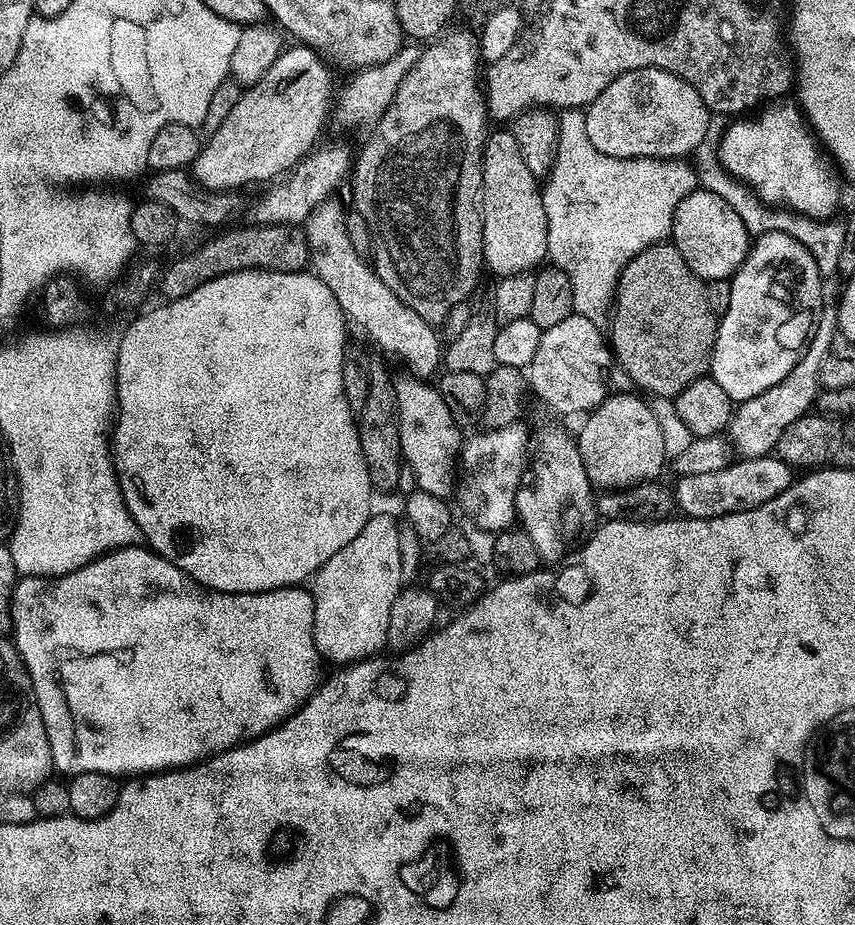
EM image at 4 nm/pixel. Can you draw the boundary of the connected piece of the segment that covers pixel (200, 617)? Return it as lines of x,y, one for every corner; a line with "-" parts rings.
147,546
107,552
65,576
25,576
17,579
16,587
12,590
11,624
11,639
24,661
24,669
30,674
38,710
46,726
52,767
57,773
68,772
69,777
83,772
97,772
117,778
132,778
137,774
199,764
218,752
256,740
293,716
322,680
319,672
322,657
310,639
310,592
307,587
275,588
273,592
214,592
202,587
197,580
191,580
182,570
178,570
178,566

